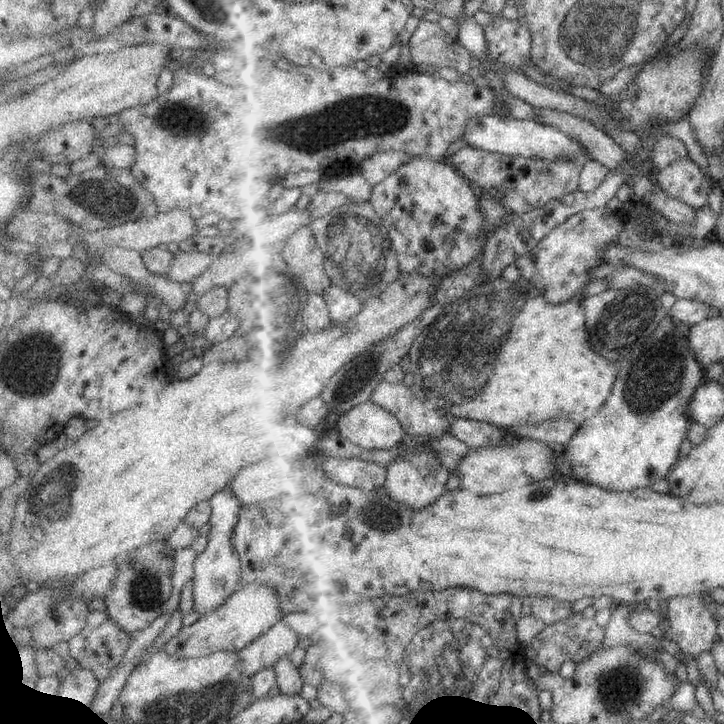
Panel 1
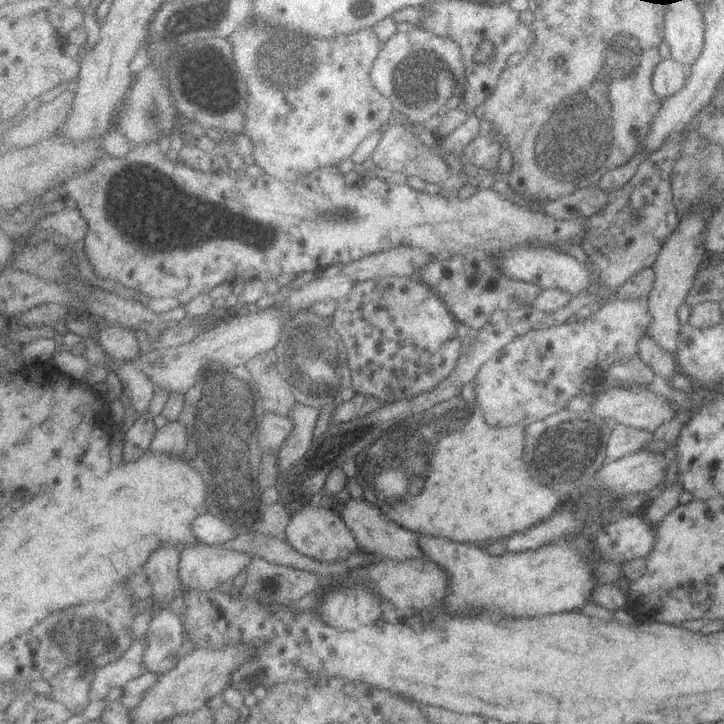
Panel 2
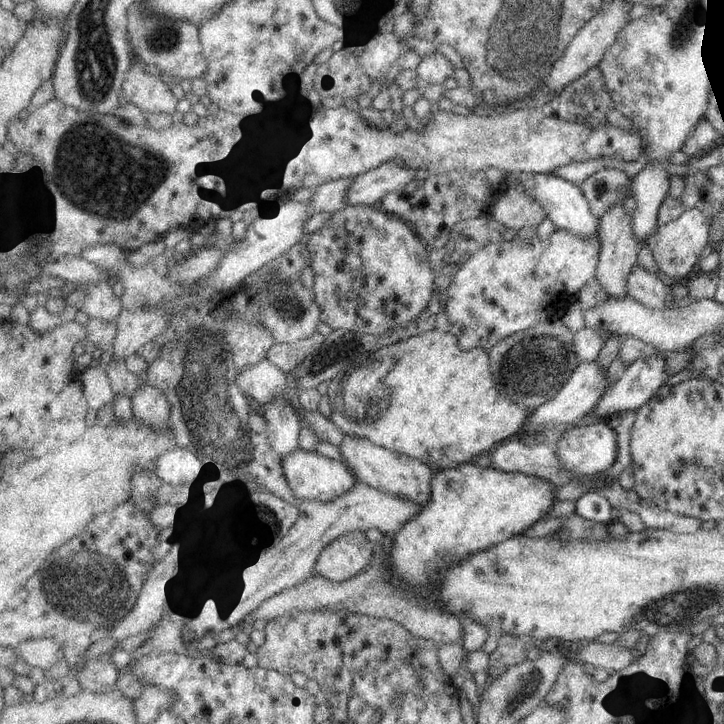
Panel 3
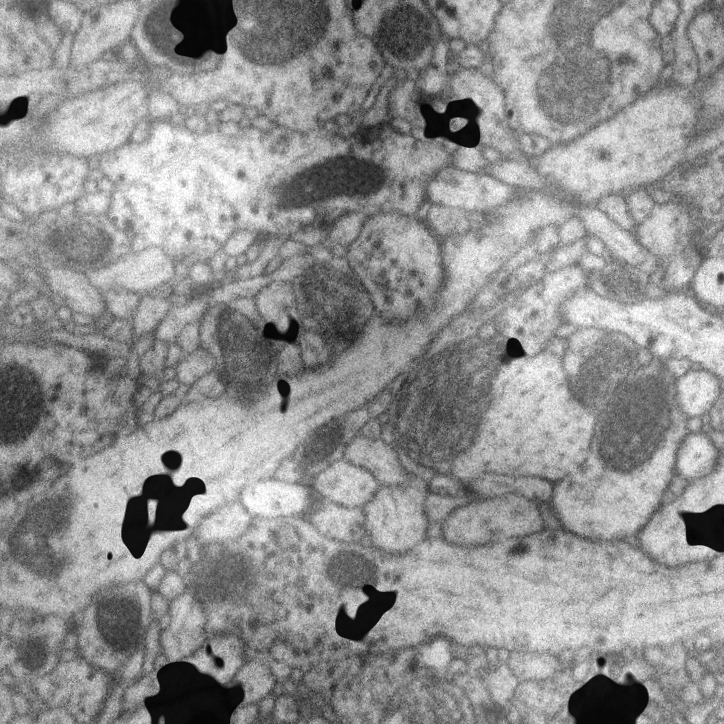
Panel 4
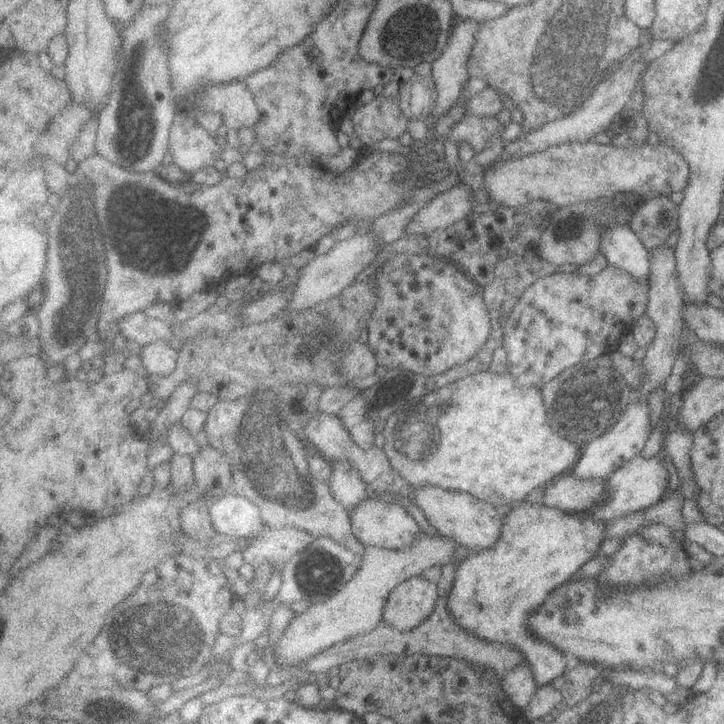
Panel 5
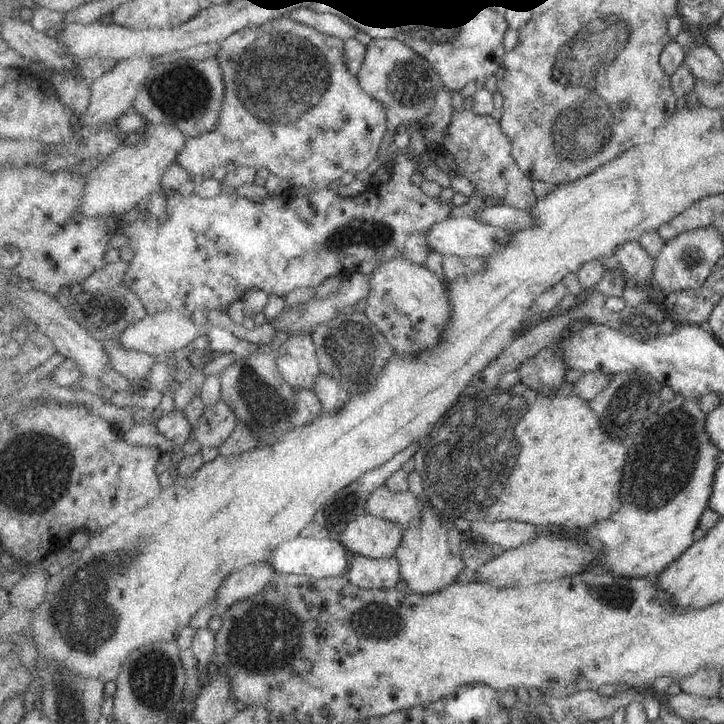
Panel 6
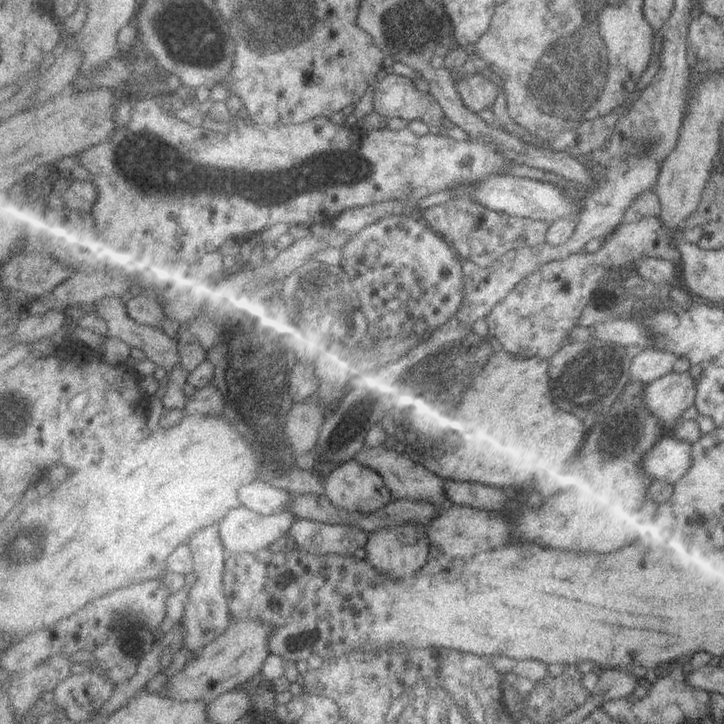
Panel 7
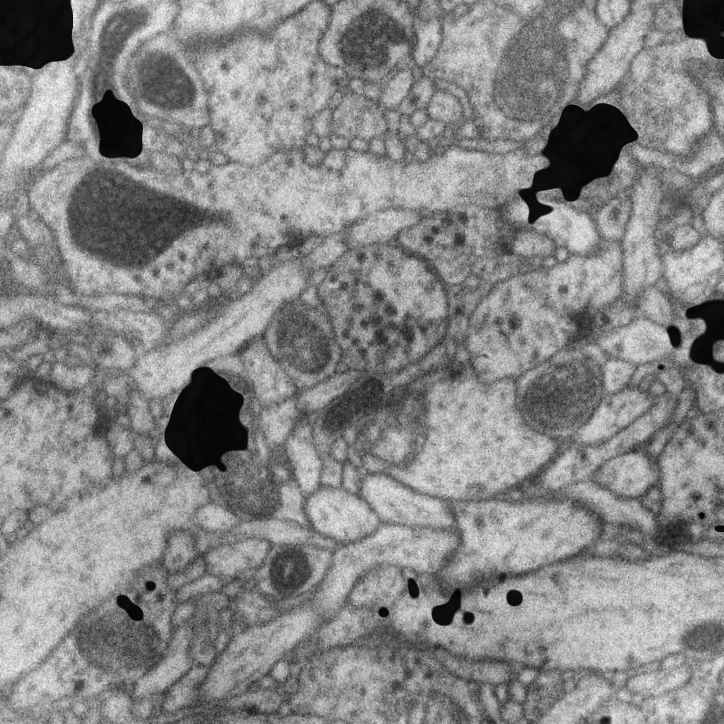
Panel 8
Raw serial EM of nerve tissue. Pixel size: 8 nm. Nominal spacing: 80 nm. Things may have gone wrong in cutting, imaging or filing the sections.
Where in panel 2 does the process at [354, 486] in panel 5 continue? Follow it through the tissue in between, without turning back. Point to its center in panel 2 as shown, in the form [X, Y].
[301, 439]

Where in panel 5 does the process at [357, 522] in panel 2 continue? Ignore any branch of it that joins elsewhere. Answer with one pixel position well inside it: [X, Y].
[475, 524]

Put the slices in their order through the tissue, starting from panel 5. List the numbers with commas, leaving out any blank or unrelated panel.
5, 3, 8, 2, 7, 1, 4, 6

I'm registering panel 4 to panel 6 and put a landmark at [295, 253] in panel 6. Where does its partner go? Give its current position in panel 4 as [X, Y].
[281, 194]

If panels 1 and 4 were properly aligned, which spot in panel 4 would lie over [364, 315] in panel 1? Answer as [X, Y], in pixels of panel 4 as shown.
[341, 372]

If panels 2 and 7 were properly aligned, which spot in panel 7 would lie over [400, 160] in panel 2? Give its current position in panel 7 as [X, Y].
[398, 104]

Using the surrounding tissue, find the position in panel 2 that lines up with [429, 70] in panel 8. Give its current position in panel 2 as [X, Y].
[477, 113]

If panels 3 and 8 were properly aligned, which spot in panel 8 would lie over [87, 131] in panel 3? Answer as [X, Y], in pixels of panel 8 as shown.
[100, 185]

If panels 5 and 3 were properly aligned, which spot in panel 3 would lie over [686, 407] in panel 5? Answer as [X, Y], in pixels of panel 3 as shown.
[629, 379]

